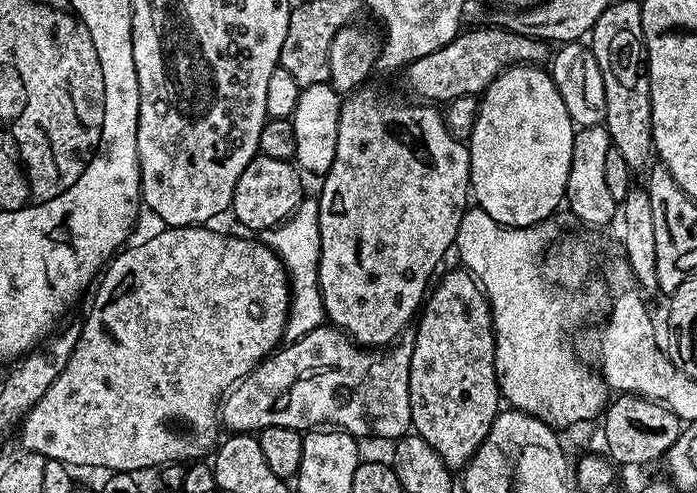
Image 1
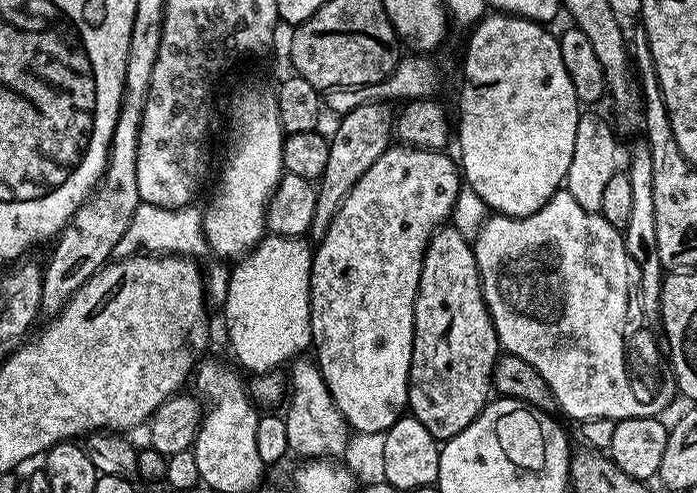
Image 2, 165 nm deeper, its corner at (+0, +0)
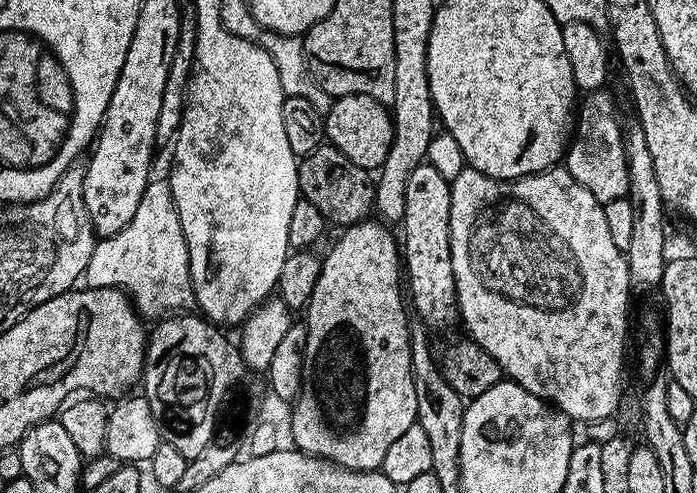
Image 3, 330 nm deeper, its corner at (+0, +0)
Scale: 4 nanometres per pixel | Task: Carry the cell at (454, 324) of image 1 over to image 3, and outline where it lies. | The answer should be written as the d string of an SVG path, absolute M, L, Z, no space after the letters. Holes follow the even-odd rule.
M430 163L418 165L414 170L414 174L410 174L410 182L406 182L406 210L402 221L402 229L404 228L404 240L402 236L402 266L406 271L406 286L412 290L410 292L410 304L416 307L419 323L423 324L425 329L432 328L452 328L458 324L458 305L456 302L456 283L454 282L454 262L452 261L452 251L450 250L450 194L452 186L449 180L442 178L442 174L438 174L438 170L434 170L434 166Z

